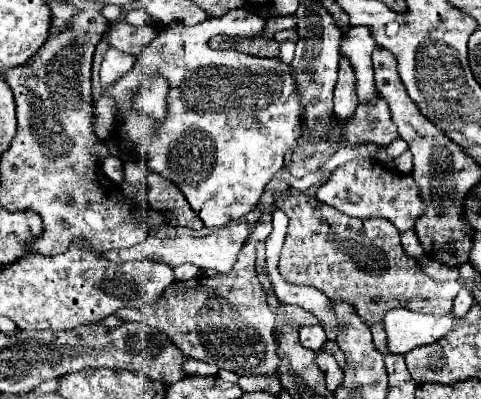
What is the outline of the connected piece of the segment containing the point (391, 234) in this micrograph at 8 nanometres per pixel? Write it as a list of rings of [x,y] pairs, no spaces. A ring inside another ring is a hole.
[[[286,196],[276,202],[290,218],[280,274],[294,284],[320,288],[332,300],[346,300],[358,308],[358,316],[370,328],[374,346],[384,352],[384,314],[392,308],[408,308],[424,314],[444,316],[462,288],[458,280],[436,282],[420,270],[420,262],[408,256],[400,244],[400,232],[384,218],[352,218],[324,206],[312,196]]]

